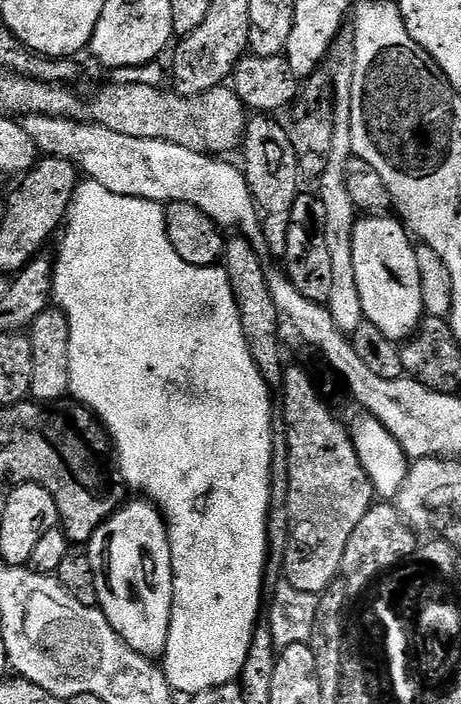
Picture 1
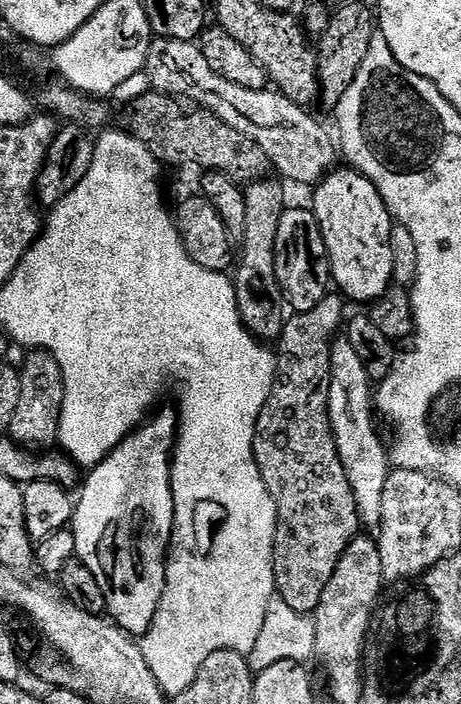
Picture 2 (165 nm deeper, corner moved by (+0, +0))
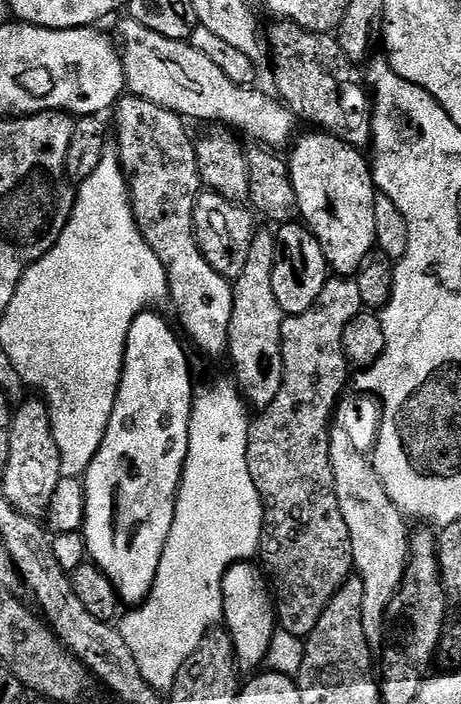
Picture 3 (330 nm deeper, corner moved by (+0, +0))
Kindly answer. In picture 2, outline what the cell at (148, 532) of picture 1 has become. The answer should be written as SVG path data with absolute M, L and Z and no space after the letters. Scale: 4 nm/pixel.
M157 411L155 413L155 416L157 415L156 420L149 419L147 422L141 424L140 427L137 428L135 432L128 435L97 468L91 469L91 471L87 473L88 481L84 484L84 493L78 496L78 499L75 501L72 523L70 525L72 533L74 534L74 542L76 543L77 557L88 567L90 574L94 574L94 578L98 578L98 586L102 586L102 598L106 598L106 602L108 603L106 612L110 617L111 623L115 624L121 632L127 632L128 635L133 638L144 636L146 630L150 630L150 626L154 622L154 614L158 614L158 606L162 602L162 594L166 586L168 549L172 542L174 494L172 493L172 465L170 461L176 446L178 416L175 411L159 412L160 411Z

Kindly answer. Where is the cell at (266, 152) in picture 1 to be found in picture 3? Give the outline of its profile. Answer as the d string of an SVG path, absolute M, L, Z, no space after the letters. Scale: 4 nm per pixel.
M264 230L257 231L250 244L246 267L232 284L232 317L228 327L227 355L236 363L235 383L245 401L258 410L268 408L278 396L284 381L282 306L274 294L274 266L278 240Z

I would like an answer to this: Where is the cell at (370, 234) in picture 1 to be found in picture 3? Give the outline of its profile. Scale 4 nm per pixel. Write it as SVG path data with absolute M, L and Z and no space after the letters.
M312 135L316 136L304 136L291 145L292 156L290 155L288 160L294 194L298 198L298 212L306 227L318 238L322 246L322 254L326 254L329 269L337 276L352 278L369 263L368 255L377 247L375 200L378 189L372 182L372 169L366 156L364 160L365 153L361 149L353 148L351 144L336 136Z

